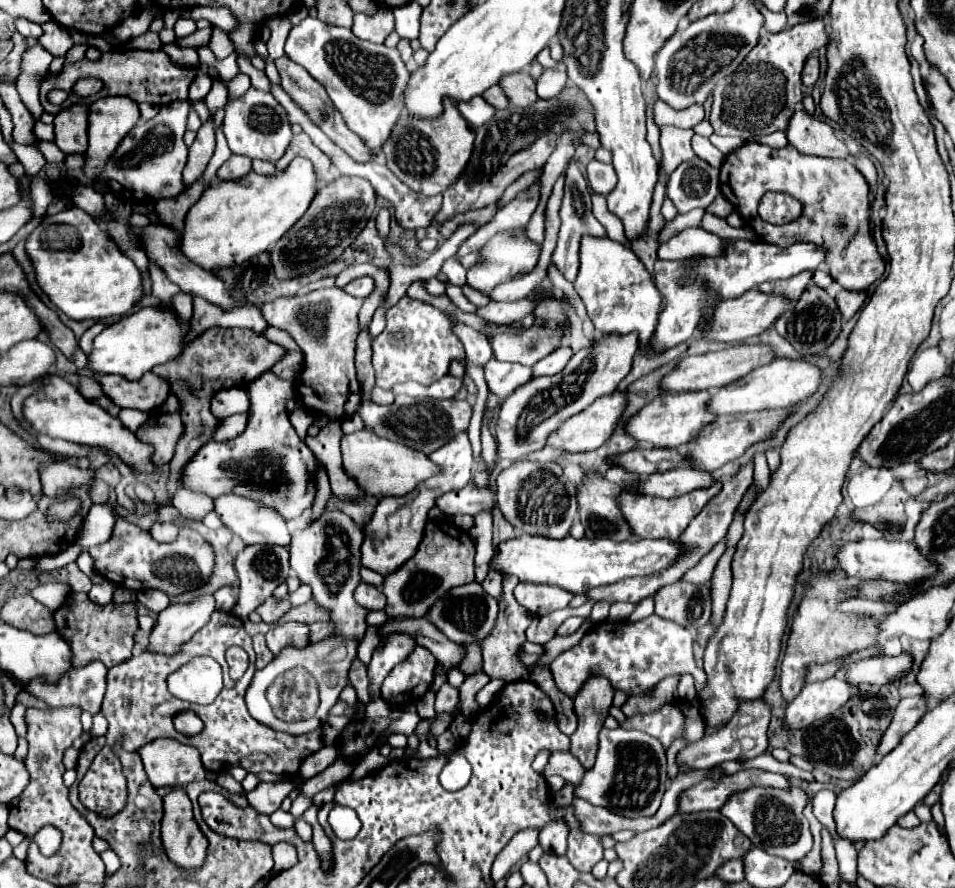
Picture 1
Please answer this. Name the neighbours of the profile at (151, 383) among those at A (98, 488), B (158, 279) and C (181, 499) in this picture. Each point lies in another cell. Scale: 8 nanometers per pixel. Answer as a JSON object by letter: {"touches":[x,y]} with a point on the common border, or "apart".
{"A":"apart","B":"apart","C":"apart"}

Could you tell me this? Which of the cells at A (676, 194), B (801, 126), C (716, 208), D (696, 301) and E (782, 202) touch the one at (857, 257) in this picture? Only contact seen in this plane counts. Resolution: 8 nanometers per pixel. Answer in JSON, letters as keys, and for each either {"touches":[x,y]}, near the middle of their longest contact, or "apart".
{"A":{"touches":[719,181]},"B":{"touches":[808,154]},"C":{"touches":[727,201]},"D":{"touches":[802,241]},"E":{"touches":[787,193]}}

